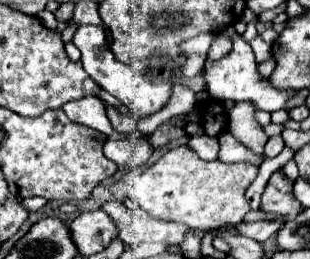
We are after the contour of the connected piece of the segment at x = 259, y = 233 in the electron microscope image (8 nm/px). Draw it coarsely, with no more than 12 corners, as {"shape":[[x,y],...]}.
{"shape":[[286,218],[242,222],[240,236],[264,242],[280,230]]}

